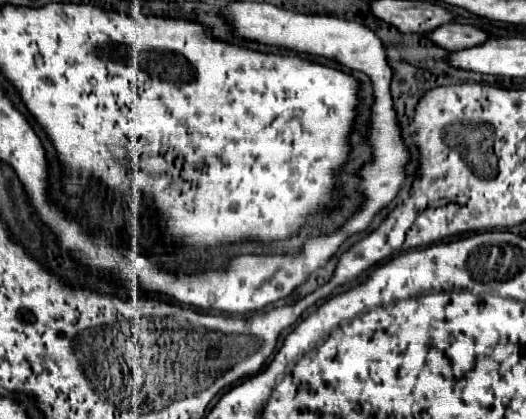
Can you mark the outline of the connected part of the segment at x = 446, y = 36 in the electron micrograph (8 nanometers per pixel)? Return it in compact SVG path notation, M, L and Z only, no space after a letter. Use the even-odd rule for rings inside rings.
M448 22L440 28L436 28L434 32L430 32L428 38L438 46L456 52L456 50L472 48L474 44L484 44L484 38L490 38L490 34L478 26L472 26L472 24Z

